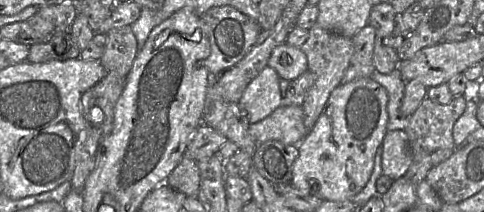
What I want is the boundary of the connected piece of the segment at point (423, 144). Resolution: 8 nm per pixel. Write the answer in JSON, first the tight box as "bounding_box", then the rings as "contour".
{"bounding_box":[405,95,466,159],"contour":[[[464,95],[454,97],[449,104],[440,104],[432,101],[428,97],[424,98],[416,111],[409,117],[409,124],[405,130],[408,136],[410,147],[412,149],[412,159],[414,152],[428,152],[433,153],[438,149],[453,149],[455,146],[452,130],[457,119],[463,114],[466,108],[466,97]]]}

